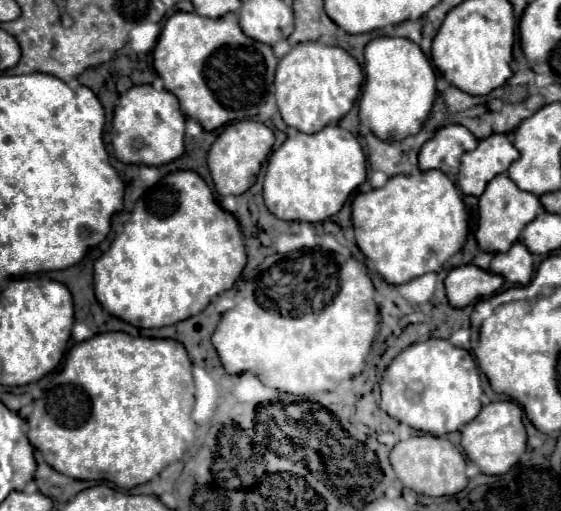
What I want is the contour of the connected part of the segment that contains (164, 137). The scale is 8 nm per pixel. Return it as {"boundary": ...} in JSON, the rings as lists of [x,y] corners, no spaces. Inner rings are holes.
{"boundary":[[[136,85],[128,89],[114,109],[112,147],[122,163],[158,167],[178,159],[184,153],[184,115],[176,95],[166,89],[156,91],[152,85]]]}

